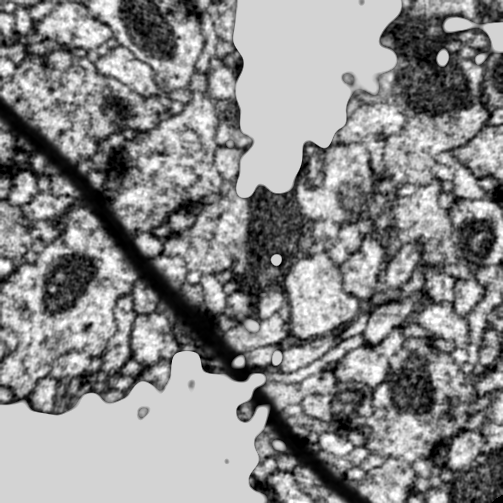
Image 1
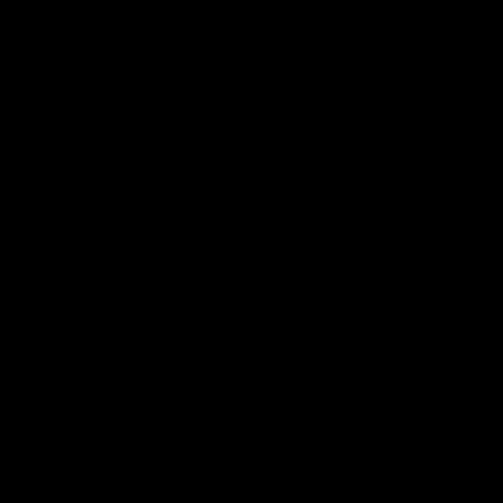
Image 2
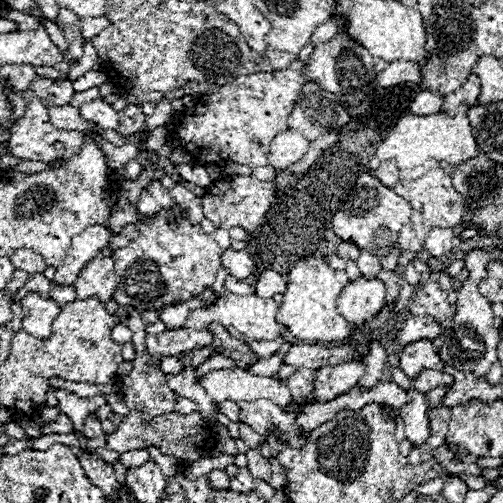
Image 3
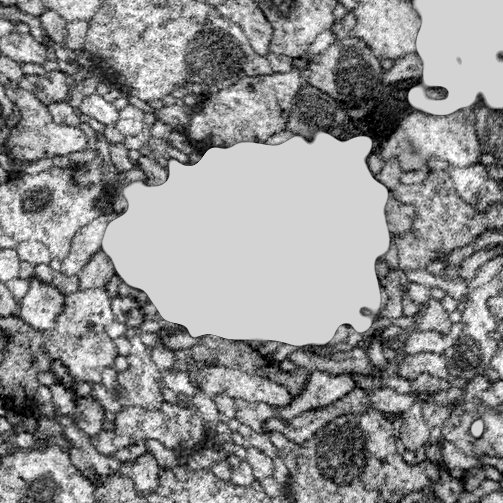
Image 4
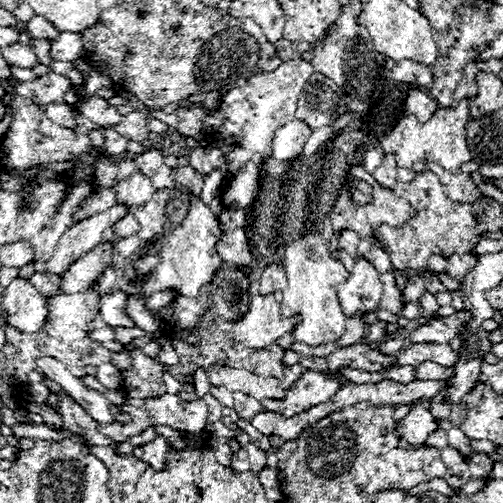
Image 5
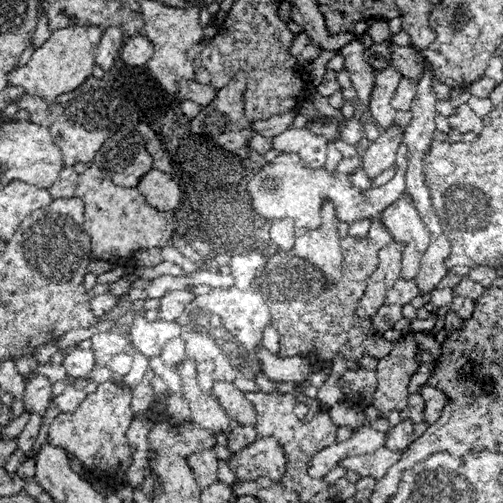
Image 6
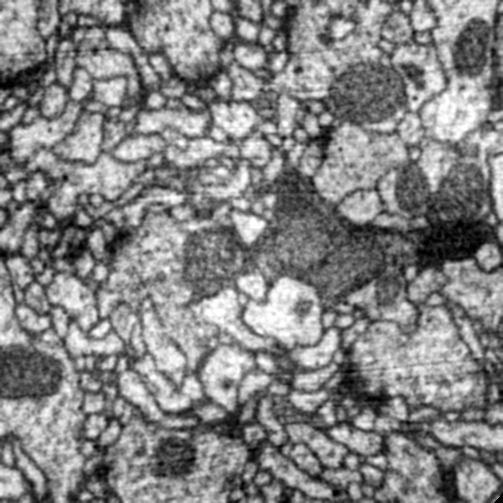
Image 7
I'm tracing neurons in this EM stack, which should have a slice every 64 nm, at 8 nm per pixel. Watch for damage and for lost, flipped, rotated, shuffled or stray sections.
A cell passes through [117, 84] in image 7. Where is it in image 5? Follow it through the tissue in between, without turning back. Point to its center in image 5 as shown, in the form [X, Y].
[15, 255]

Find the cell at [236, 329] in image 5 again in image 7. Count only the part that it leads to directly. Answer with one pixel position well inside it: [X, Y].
[223, 310]

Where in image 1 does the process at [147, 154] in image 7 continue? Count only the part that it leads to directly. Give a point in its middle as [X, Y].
[153, 342]

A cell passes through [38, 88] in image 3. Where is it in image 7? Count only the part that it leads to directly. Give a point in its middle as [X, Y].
[248, 7]

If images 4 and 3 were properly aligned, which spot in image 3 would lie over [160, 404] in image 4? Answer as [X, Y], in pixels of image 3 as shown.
[163, 406]

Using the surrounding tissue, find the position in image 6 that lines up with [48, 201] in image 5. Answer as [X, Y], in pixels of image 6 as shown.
[161, 438]

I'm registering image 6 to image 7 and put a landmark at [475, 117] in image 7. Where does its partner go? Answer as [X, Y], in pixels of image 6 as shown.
[22, 135]

